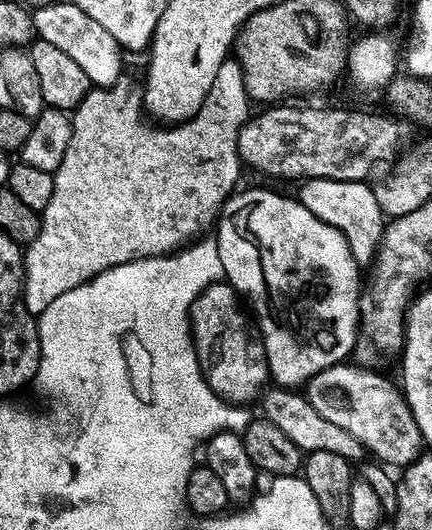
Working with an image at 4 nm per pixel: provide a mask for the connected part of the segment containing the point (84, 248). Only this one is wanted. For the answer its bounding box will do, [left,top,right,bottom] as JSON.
[23,60,249,316]

